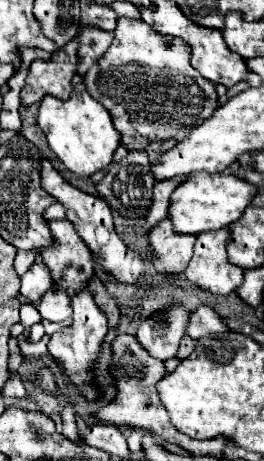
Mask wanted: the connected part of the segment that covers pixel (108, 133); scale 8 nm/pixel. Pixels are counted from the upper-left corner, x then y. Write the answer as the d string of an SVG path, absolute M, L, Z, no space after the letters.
M86 90L72 92L70 100L58 100L54 96L44 96L40 104L38 124L48 138L50 150L76 176L92 176L104 170L112 162L114 152L120 146L120 132L112 128L112 118L108 110L100 102L96 102Z

